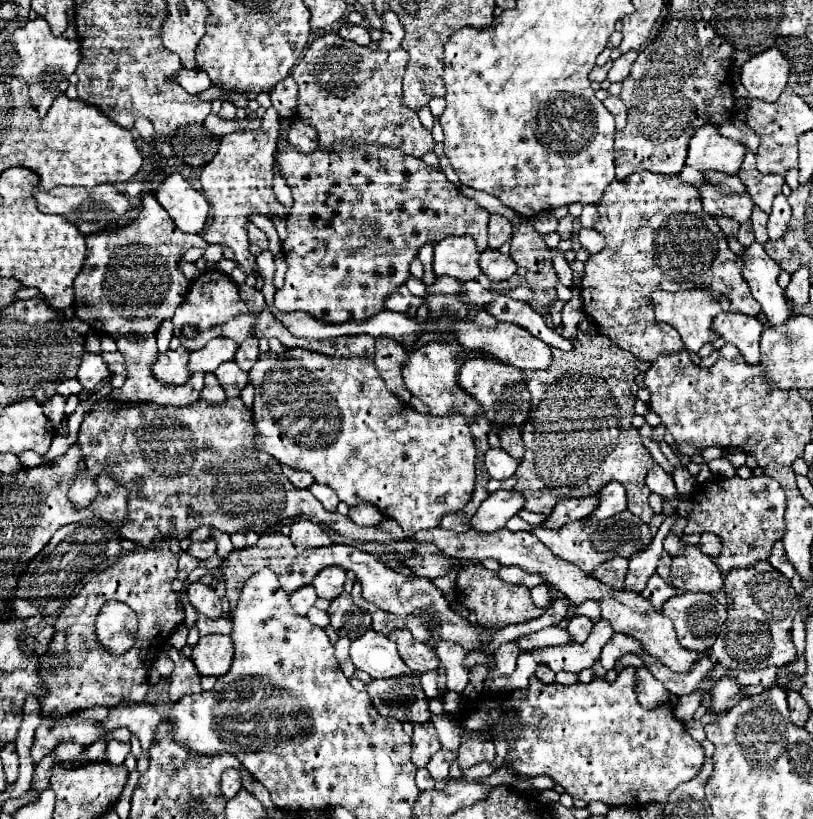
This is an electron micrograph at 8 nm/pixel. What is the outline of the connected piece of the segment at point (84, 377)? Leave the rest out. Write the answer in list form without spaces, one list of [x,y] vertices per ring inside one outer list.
[[[91,352],[83,354],[81,366],[77,370],[77,380],[83,384],[85,390],[89,390],[89,392],[95,390],[95,386],[109,376],[111,376],[111,372],[99,354],[91,354]]]

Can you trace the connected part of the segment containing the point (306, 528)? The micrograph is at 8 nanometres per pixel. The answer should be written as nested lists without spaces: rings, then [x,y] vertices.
[[[295,520],[291,524],[291,534],[289,534],[291,542],[295,544],[297,550],[305,550],[305,548],[317,548],[317,546],[331,546],[333,540],[329,538],[329,534],[323,530],[321,524],[315,524],[311,520]]]

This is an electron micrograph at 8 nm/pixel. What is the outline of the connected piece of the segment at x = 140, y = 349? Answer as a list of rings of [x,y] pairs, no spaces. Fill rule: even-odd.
[[[131,334],[131,338],[121,338],[119,340],[119,352],[125,356],[125,364],[127,364],[127,380],[119,390],[111,390],[107,400],[115,400],[115,402],[155,402],[155,404],[163,404],[163,406],[187,406],[193,404],[195,400],[199,400],[199,392],[203,390],[205,384],[205,374],[203,372],[195,372],[191,374],[191,378],[183,384],[183,386],[165,386],[161,382],[157,382],[151,374],[151,362],[155,362],[157,358],[157,342],[153,334]]]

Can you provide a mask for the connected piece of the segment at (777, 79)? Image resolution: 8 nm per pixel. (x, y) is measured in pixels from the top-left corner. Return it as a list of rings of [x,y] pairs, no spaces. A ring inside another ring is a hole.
[[[769,48],[741,66],[741,84],[751,98],[775,102],[787,86],[789,62],[777,48]]]

